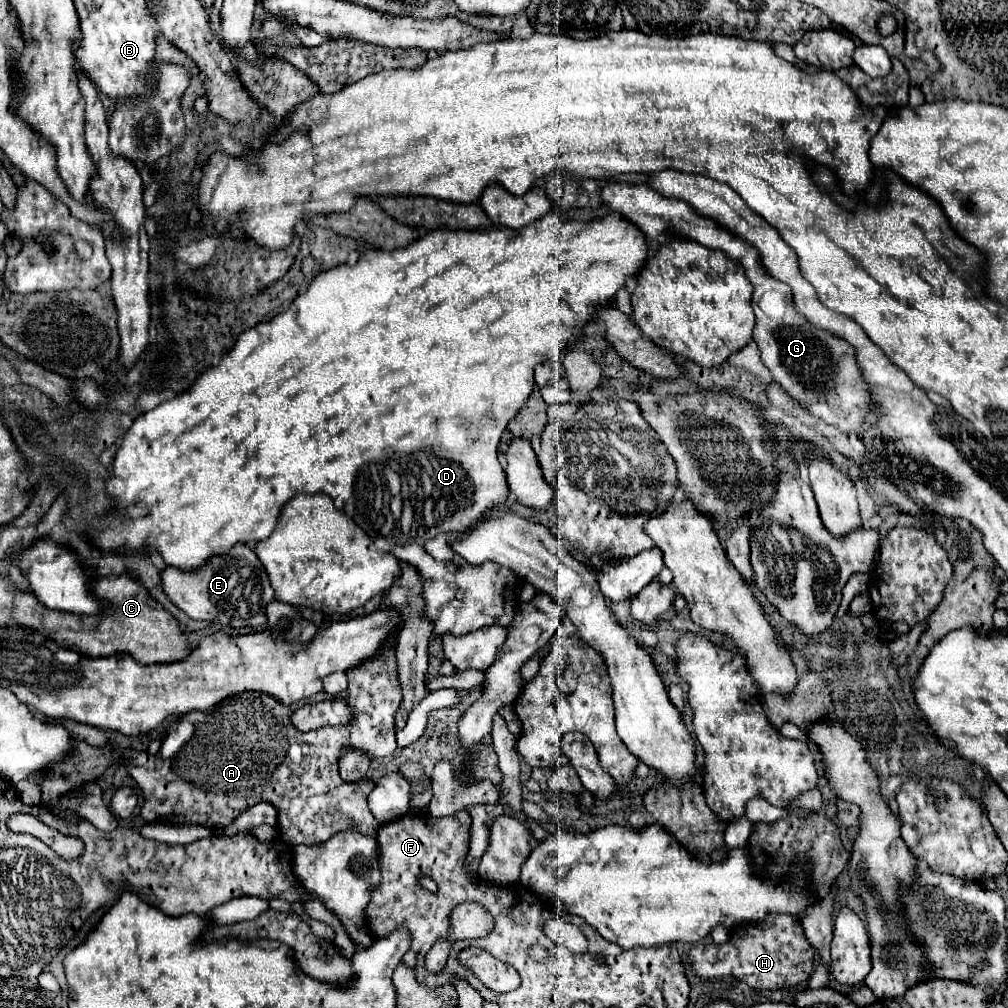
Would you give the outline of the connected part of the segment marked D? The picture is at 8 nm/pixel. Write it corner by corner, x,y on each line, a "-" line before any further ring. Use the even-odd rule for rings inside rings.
601,205
597,209
559,209
553,207
545,217
533,221
531,225
523,229
507,229
507,227
491,227
491,229
437,229
427,233
425,237
415,239
413,243
405,247
397,247
391,251
367,251
361,255
361,259
351,265
339,265
331,267
327,271
321,271
313,277
311,285
299,293
293,299
293,305
279,313
275,319
267,323
257,323
255,327
243,331
237,337
237,345
233,351
221,359
217,367
207,369
185,393
171,401
163,401
151,411
141,413
133,425
125,431
123,441
117,449
115,461
113,461
113,479
107,483
107,493
115,499
117,511
103,521
97,521
89,529
91,545
103,549
103,551
117,551
121,547
127,549
141,549
141,547
157,547
163,561
167,565
175,565
177,569
197,569
201,563
205,563
211,555
229,551
235,543
259,543
265,537
269,537
275,529
275,523
281,515
281,509
285,503
299,495
299,493
325,493
333,497
333,503
337,509
345,511
349,517
355,517
355,523
363,527
363,531
377,543
379,549
393,553
397,559
413,565
421,579
441,579
443,577
443,565
435,561
431,555
425,553
423,545
425,541
437,537
439,533
451,533
459,531
463,533
461,541
453,543
453,549
471,565
481,565
485,561
499,563
513,573
517,573
521,579
537,587
537,591
549,593
563,613
573,621
573,625
579,631
579,637
585,645
601,653
607,673
611,677
613,687
613,699
615,699
615,723
617,733
623,739
623,743
637,755
643,763
649,767
661,771
665,779
669,779
675,785
681,785
685,781
693,781
695,777
695,743
681,719
681,713
677,707
669,701
669,695
665,691
665,685
655,669
653,659
649,653
641,647
637,639
633,639
617,621
615,613
605,605
605,599
597,585
597,575
593,569
589,569
585,563
577,561
553,533
539,523
531,523
523,517
517,517
513,513
499,513
501,517
485,521
485,509
491,509
495,505
505,505
505,499
509,495
505,471
497,459
497,445
499,439
507,427
507,423
517,415
517,411
525,405
529,399
535,379
533,371
539,363
557,363
561,355
565,353
569,341
573,337
583,335
583,327
593,321
599,307
607,307
613,303
619,289
625,287
627,277
635,277
641,273
641,269
647,263
647,241
645,235
627,221
621,213
615,209
609,209
607,205
-
389,467
399,475
401,479
401,501
391,501
389,493

